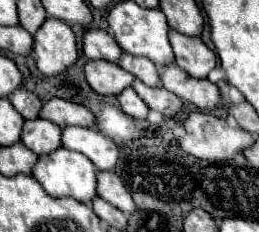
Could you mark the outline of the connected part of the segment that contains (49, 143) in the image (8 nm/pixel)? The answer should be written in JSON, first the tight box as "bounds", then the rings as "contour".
{"bounds":[22,119,62,155],"contour":[[[46,119],[26,121],[22,143],[36,155],[50,155],[62,147],[62,129]]]}

